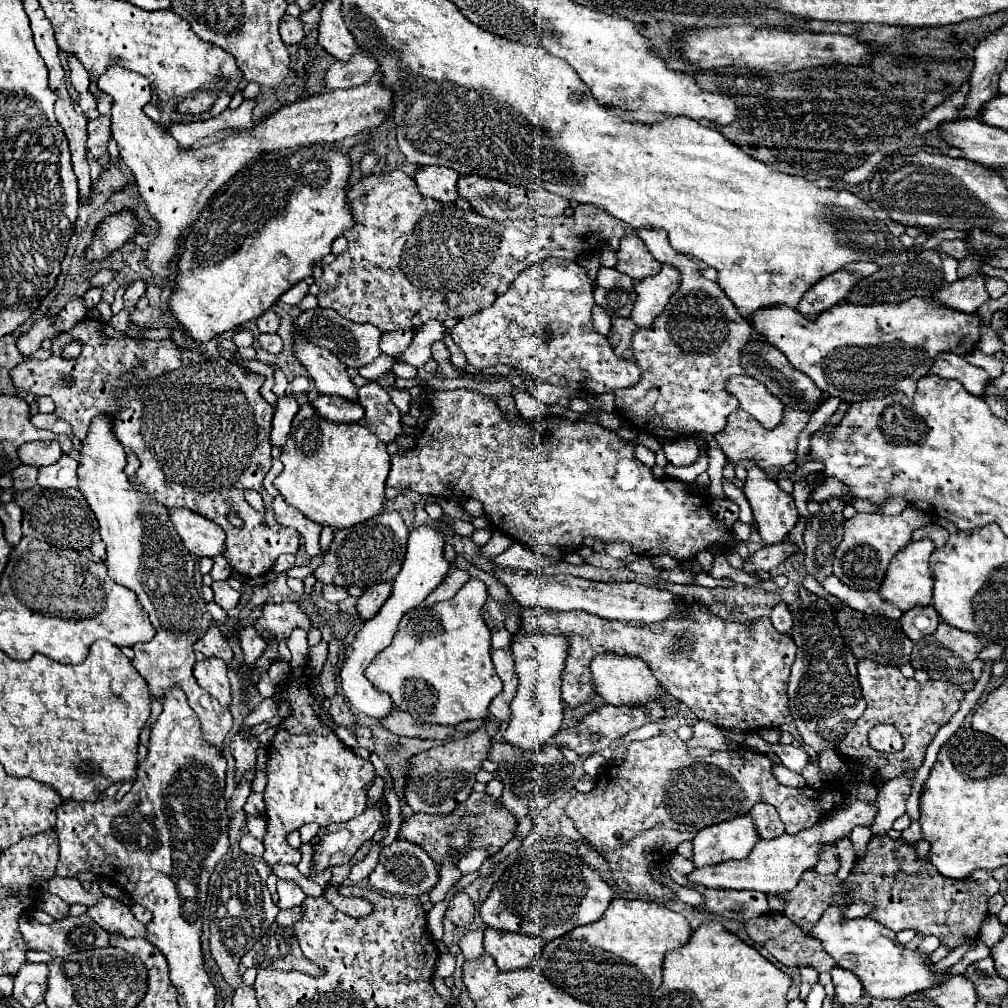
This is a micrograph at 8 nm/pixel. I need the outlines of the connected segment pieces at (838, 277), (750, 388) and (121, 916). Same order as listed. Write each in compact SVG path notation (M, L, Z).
M833 272L829 276L825 276L821 282L817 282L809 292L805 292L801 304L799 304L799 312L809 318L815 320L817 314L829 310L831 306L837 306L839 302L843 302L849 294L849 290L853 290L853 286L863 280L861 274L857 272Z
M735 376L727 382L727 392L737 396L739 408L749 412L763 428L773 430L781 424L785 406L759 380L751 376Z
M103 896L95 906L89 908L87 912L99 926L103 926L109 934L119 934L123 938L133 938L133 936L145 936L147 926L141 924L129 906L117 902L115 898Z

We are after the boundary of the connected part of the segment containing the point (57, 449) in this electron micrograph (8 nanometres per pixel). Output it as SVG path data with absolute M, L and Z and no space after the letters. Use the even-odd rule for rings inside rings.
M55 440L23 444L19 448L19 454L21 454L23 464L33 464L33 466L49 466L49 464L55 464L63 456L61 446Z

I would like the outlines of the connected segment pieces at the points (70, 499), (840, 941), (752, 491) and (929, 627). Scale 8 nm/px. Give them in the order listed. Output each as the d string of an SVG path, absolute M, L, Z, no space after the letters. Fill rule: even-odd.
M35 486L31 490L17 494L15 502L23 510L23 536L31 536L31 538L55 544L59 548L75 550L77 554L81 554L93 562L105 562L107 550L99 536L99 526L97 526L95 514L91 512L89 504L85 502L83 494L77 488L49 490L49 488Z
M841 906L829 908L809 932L811 938L823 944L823 950L831 954L843 970L859 976L865 992L873 998L903 998L913 992L921 992L931 986L939 986L943 974L931 974L933 964L927 964L927 954L917 950L907 950L897 942L895 932L873 918L845 918Z
M749 466L747 468L747 480L745 480L745 486L743 486L743 494L745 498L749 500L751 504L751 510L753 510L753 518L757 522L757 532L761 536L761 540L769 546L769 544L777 544L781 540L785 540L791 532L791 528L795 526L797 518L799 518L799 512L795 508L795 502L793 502L793 496L791 494L785 494L775 478L771 478L765 470L761 470L759 466Z
M915 606L901 616L899 624L901 624L901 630L905 632L905 636L915 642L915 640L919 640L927 634L933 634L937 630L939 614L935 612L933 606L927 606L927 608Z

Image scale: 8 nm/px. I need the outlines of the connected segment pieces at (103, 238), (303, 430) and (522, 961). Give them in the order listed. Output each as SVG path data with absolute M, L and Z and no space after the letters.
M123 210L121 214L115 214L113 218L105 220L99 226L91 246L87 248L85 260L87 262L103 260L113 250L121 248L127 240L131 240L133 234L135 234L135 228L137 228L137 218L133 218L133 214L129 214L127 210Z
M305 402L293 418L287 444L281 450L279 460L283 462L283 470L275 478L273 486L279 490L287 504L301 510L313 522L319 522L321 526L349 528L383 512L385 480L391 470L391 456L387 454L387 446L373 432L369 432L369 428L361 424L325 422L325 418L313 410L311 402Z
M485 930L485 952L489 952L499 970L509 972L517 968L525 968L533 962L533 958L541 952L543 940L529 934L517 934L517 932L503 932L503 930Z

